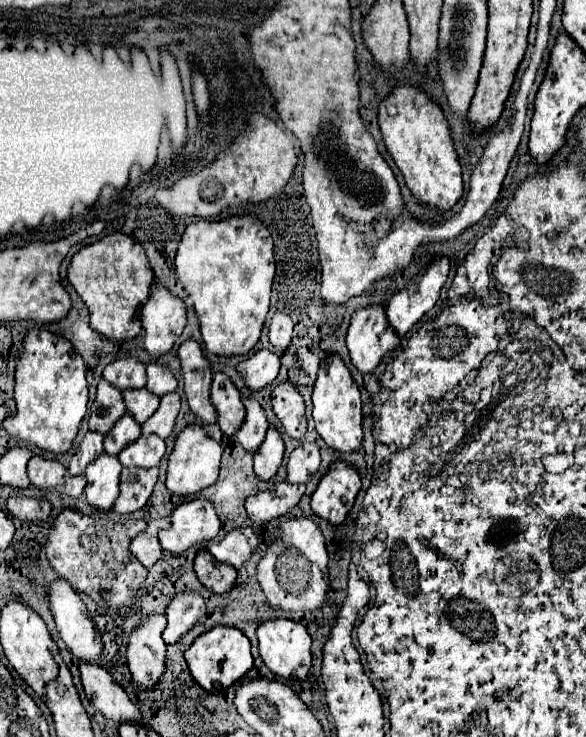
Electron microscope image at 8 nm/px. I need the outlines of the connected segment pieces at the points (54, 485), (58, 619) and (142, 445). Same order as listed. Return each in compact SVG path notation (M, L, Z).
M32 456L28 462L30 482L40 490L58 490L66 496L82 496L86 486L86 476L72 476L58 460L46 460L42 456Z
M66 580L50 582L46 592L56 628L68 650L80 660L96 662L102 652L102 640L82 598Z
M140 436L138 440L130 442L120 454L122 466L138 466L138 468L154 468L160 464L166 452L164 440L160 436Z

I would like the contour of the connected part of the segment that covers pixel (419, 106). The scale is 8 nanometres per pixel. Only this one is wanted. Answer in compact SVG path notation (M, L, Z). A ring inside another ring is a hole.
M398 84L378 106L378 122L386 148L412 194L430 208L450 210L462 196L462 168L442 108L422 90Z

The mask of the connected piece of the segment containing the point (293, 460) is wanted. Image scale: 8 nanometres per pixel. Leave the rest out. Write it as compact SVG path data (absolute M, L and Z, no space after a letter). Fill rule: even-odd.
M300 444L288 458L288 482L306 484L320 466L320 452L316 444Z

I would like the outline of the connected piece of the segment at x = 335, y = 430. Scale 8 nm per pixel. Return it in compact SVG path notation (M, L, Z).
M328 354L320 362L318 378L314 384L312 392L312 402L314 402L314 422L316 430L322 436L322 440L334 450L348 454L356 452L362 446L362 410L360 410L360 390L350 374L350 370L344 366L342 358L338 354Z

